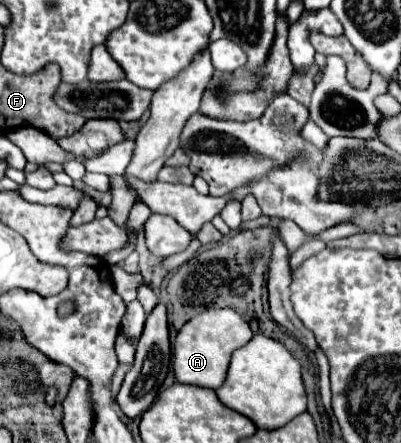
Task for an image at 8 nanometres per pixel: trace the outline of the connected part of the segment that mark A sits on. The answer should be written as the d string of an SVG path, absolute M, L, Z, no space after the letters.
M211 308L203 314L191 318L177 332L173 346L173 372L177 382L195 384L203 388L219 388L225 382L227 366L233 350L245 346L253 338L249 324L231 308Z

